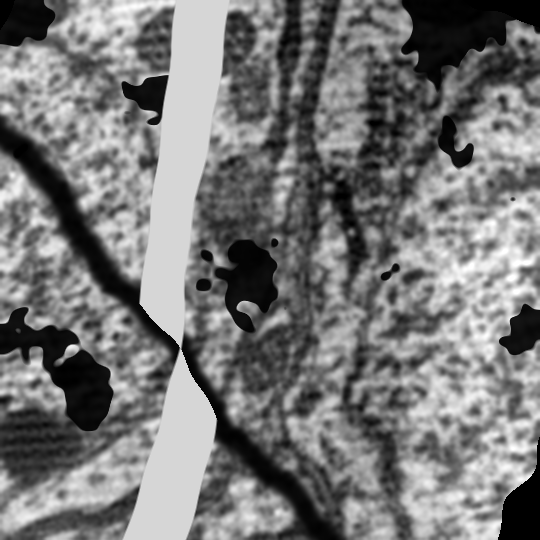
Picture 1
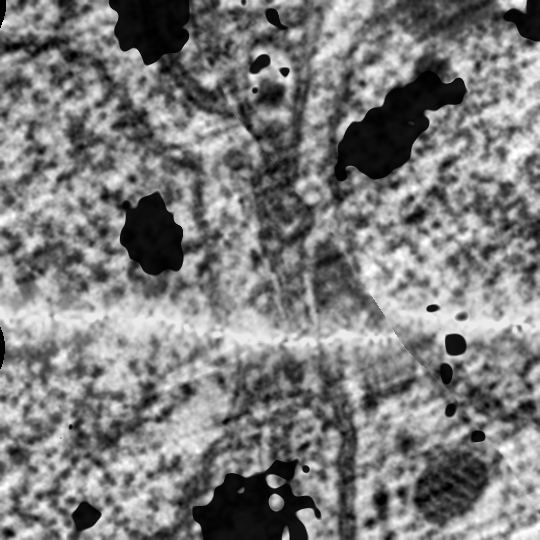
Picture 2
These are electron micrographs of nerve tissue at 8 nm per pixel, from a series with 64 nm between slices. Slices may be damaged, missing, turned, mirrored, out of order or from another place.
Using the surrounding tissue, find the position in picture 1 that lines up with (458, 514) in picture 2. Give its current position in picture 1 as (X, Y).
(169, 6)

